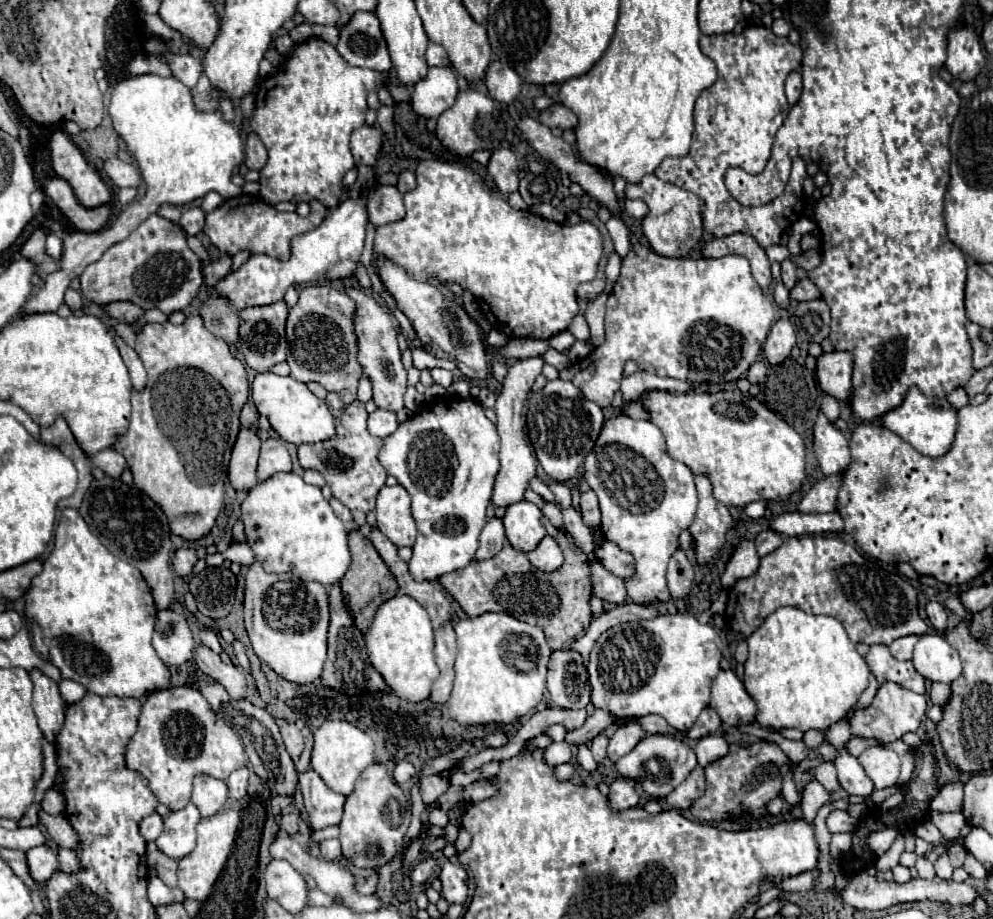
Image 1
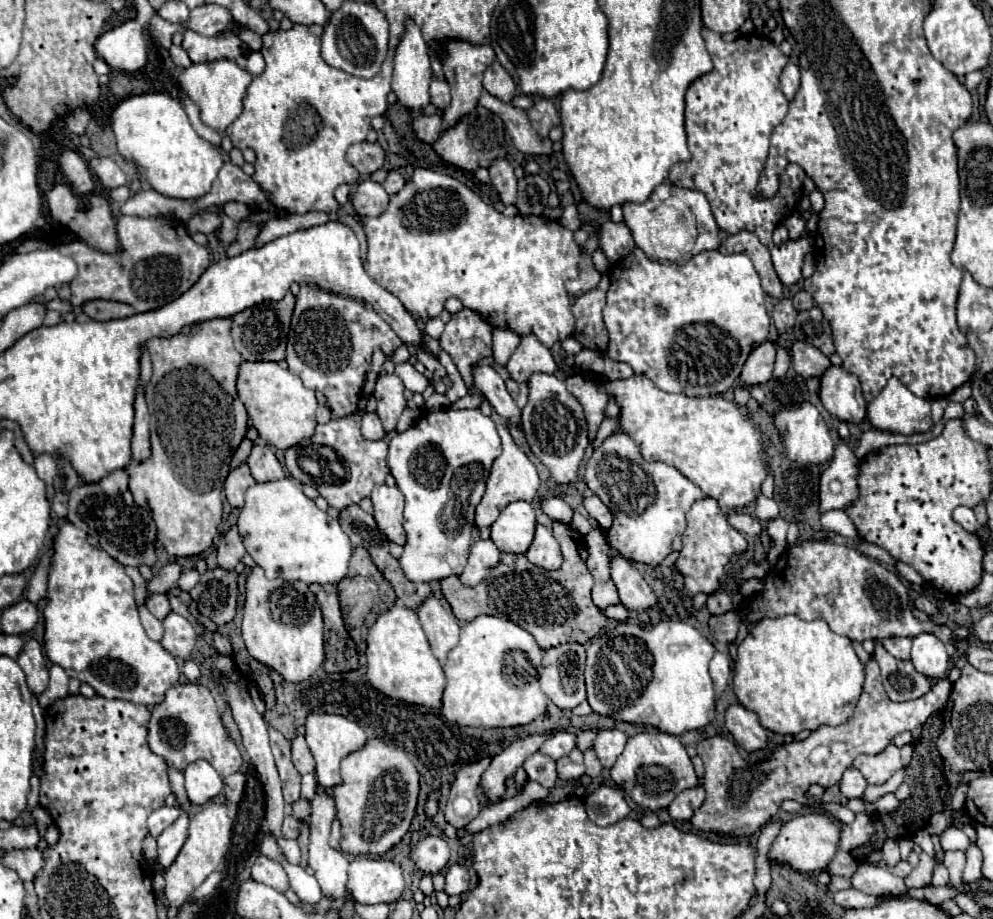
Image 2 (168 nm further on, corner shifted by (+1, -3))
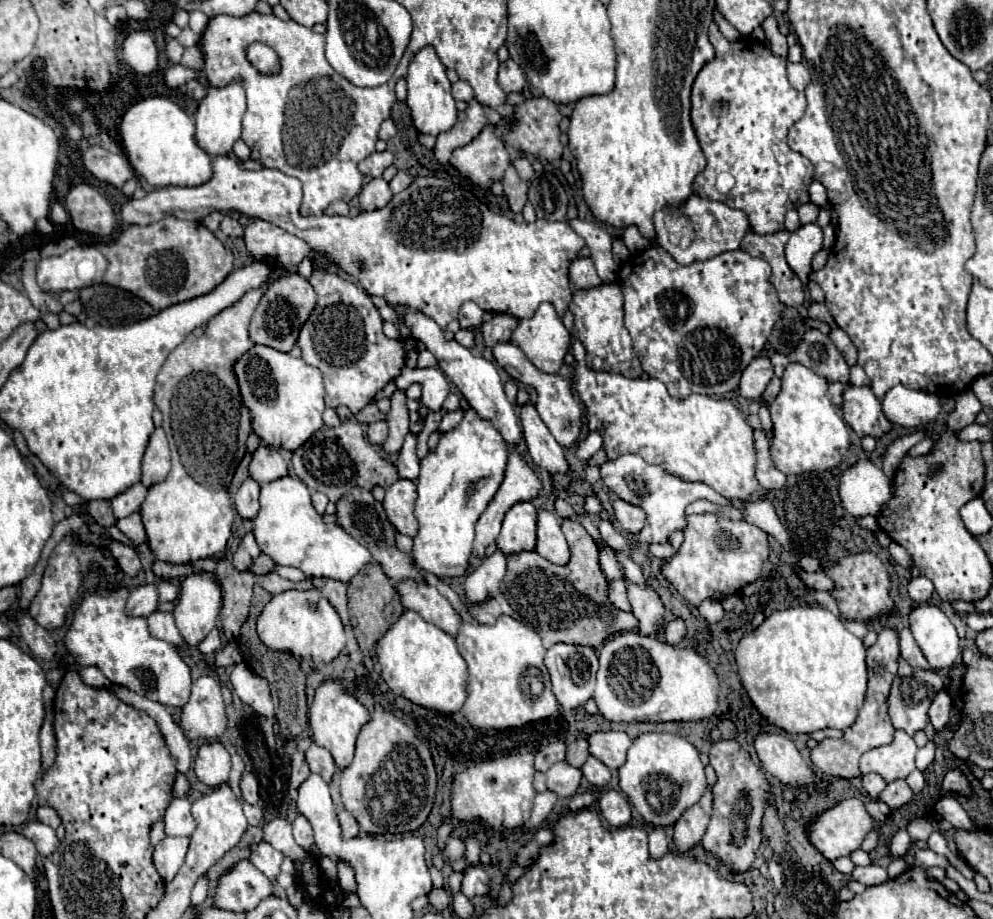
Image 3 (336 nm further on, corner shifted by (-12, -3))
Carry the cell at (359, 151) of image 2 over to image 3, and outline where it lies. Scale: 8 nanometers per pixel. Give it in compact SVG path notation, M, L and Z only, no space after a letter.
M374 152L358 164L358 170L368 178L380 178L382 172L392 166L394 156L390 152Z

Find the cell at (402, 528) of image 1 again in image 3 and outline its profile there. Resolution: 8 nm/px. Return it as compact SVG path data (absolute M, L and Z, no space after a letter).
M404 478L396 480L390 488L386 488L386 496L382 500L392 526L410 538L414 538L418 532L414 502L416 502L416 484Z

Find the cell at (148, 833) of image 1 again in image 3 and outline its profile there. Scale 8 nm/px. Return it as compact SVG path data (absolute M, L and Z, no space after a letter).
M174 798L166 808L164 822L168 836L190 836L196 828L194 818L190 814L190 800L188 798Z

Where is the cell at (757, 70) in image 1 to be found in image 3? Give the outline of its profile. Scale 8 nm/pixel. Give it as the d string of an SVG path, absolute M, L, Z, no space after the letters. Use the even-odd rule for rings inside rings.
M714 22L708 28L708 38L716 50L716 56L702 66L692 86L692 126L708 160L706 170L694 180L694 194L724 202L730 208L744 210L756 234L780 232L784 230L784 214L808 202L808 186L814 180L814 166L810 164L810 160L790 150L790 146L786 144L788 128L804 114L804 92L798 92L790 86L786 78L786 58L774 56L770 48L766 48L758 40L728 42ZM722 172L734 176L734 188L726 194L716 188L716 178Z

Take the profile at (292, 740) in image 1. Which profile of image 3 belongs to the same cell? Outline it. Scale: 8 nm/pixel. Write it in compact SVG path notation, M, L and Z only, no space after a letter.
M312 742L310 748L308 748L308 752L306 752L306 760L308 760L312 772L320 774L326 782L330 782L332 774L336 772L336 762L334 762L332 754L326 748L322 748L322 746L318 746L318 744Z

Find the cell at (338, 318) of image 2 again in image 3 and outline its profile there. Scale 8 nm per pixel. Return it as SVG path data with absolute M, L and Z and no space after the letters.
M316 268L310 276L310 284L318 294L318 302L298 336L302 358L320 368L326 388L326 406L336 408L342 404L348 406L352 414L358 414L378 390L398 378L406 362L404 342L384 336L382 318L370 294L360 284L326 268Z

